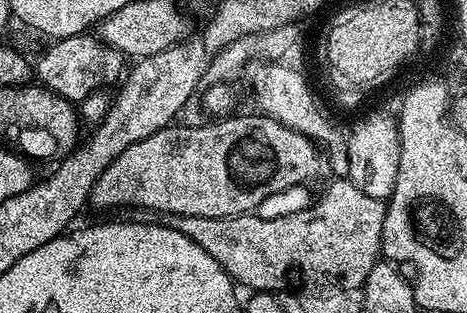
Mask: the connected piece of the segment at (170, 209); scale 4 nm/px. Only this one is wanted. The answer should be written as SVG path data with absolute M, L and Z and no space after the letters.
M225 116L214 119L218 121L212 121L209 125L184 123L188 125L180 126L180 123L173 123L162 131L154 131L154 135L126 147L126 151L115 157L106 171L102 171L92 188L91 204L96 204L100 209L149 209L152 213L173 213L179 217L242 217L259 210L256 208L267 197L274 196L279 189L292 189L311 175L317 146L312 138L303 137L273 117L255 116Z

